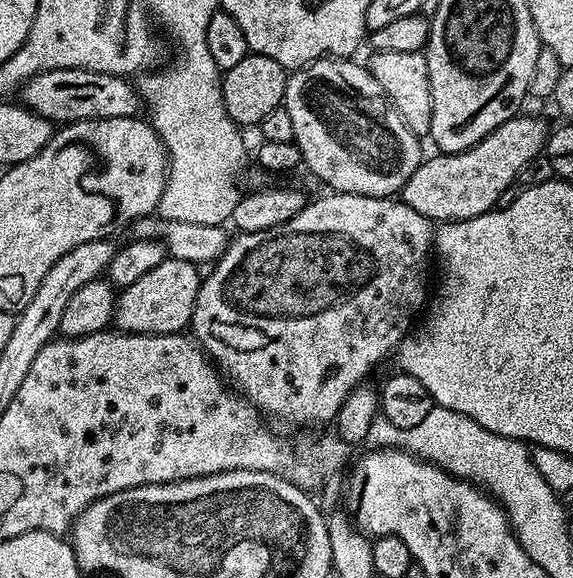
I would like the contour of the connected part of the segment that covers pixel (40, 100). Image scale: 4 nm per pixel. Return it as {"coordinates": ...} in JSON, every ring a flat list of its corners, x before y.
{"coordinates":[[85,69,42,71,19,86,18,101,25,109,34,111,53,123,136,117,141,112,142,102,137,86,128,81,131,80,127,76,119,77]]}

